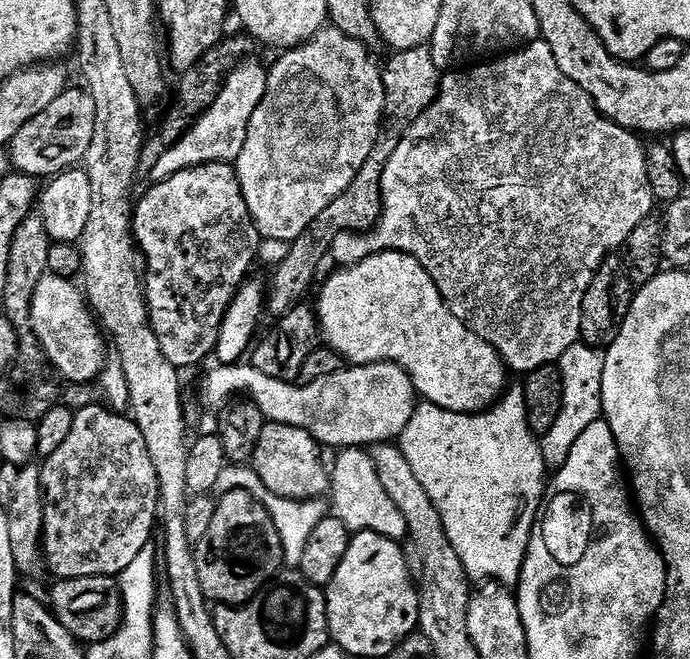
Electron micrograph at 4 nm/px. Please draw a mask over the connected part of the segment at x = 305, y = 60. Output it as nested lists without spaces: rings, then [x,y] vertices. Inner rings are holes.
[[[331,26],[325,27],[323,30],[316,33],[307,44],[301,44],[299,48],[293,48],[285,51],[284,56],[276,65],[271,65],[268,73],[268,85],[266,86],[266,94],[262,98],[262,102],[254,110],[254,116],[250,118],[248,123],[248,133],[246,134],[246,140],[242,146],[242,150],[238,154],[238,158],[235,160],[234,167],[236,169],[236,178],[240,183],[240,190],[244,195],[244,202],[248,207],[248,212],[252,216],[252,225],[255,226],[257,233],[261,237],[264,236],[268,240],[285,240],[285,242],[291,242],[297,240],[297,238],[304,233],[306,226],[310,226],[310,222],[314,222],[314,218],[318,218],[318,214],[322,214],[322,210],[326,210],[326,206],[330,206],[330,202],[334,202],[334,198],[338,198],[344,191],[350,186],[350,182],[354,182],[354,178],[358,174],[358,170],[362,170],[362,165],[366,163],[366,158],[370,158],[370,150],[374,150],[374,142],[378,142],[378,134],[380,133],[380,123],[384,121],[384,103],[386,102],[386,90],[384,89],[384,73],[379,63],[375,64],[373,53],[368,51],[368,48],[362,42],[358,42],[354,38],[350,38],[346,34],[342,34],[342,30],[333,28]],[[296,72],[310,72],[310,74],[316,74],[320,80],[326,80],[326,82],[320,82],[322,86],[330,86],[330,88],[336,88],[338,92],[338,98],[340,98],[340,108],[342,108],[342,122],[338,128],[312,128],[314,122],[308,122],[308,112],[298,112],[298,106],[296,108],[290,108],[292,106],[292,100],[286,100],[286,78],[292,78],[292,74]]]

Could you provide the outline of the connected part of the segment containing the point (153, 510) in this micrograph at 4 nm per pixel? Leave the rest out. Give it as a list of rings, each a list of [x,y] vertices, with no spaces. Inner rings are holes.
[[[104,406],[99,408],[79,409],[73,418],[73,429],[67,435],[62,446],[55,450],[54,454],[43,461],[40,469],[40,490],[44,498],[44,533],[42,535],[42,560],[48,563],[48,568],[53,572],[56,580],[77,580],[78,578],[90,578],[91,576],[119,577],[122,572],[141,553],[142,548],[150,544],[152,540],[152,527],[158,524],[157,504],[159,502],[159,480],[155,473],[154,465],[150,460],[150,453],[146,448],[146,441],[142,432],[134,421],[127,415],[119,414]]]

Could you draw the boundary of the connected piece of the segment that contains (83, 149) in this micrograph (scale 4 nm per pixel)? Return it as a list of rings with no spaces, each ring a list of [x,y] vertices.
[[[69,87],[46,109],[26,122],[11,140],[12,168],[35,178],[59,176],[77,167],[90,150],[90,138],[94,138],[94,98],[83,87]]]

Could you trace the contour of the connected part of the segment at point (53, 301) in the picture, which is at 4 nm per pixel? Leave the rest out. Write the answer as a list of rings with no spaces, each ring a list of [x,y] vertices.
[[[46,274],[41,278],[32,298],[32,333],[36,335],[36,341],[51,367],[65,381],[68,379],[72,384],[95,381],[106,365],[106,358],[102,354],[104,344],[100,341],[101,329],[94,321],[83,291],[77,285],[75,288],[70,281],[52,275]]]

